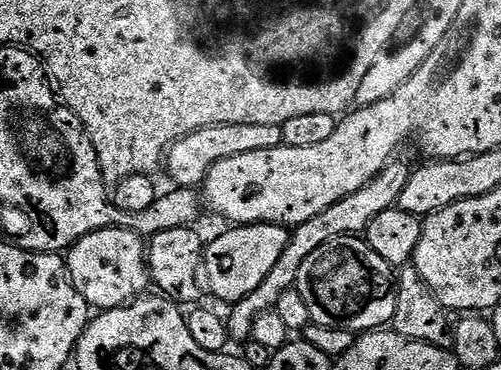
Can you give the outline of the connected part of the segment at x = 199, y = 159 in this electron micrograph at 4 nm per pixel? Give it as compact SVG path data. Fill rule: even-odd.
M229 124L228 126L208 126L180 138L169 148L164 161L165 171L170 171L173 183L179 188L197 189L205 185L206 175L224 158L236 154L251 153L252 150L279 148L283 145L283 130L277 124Z

